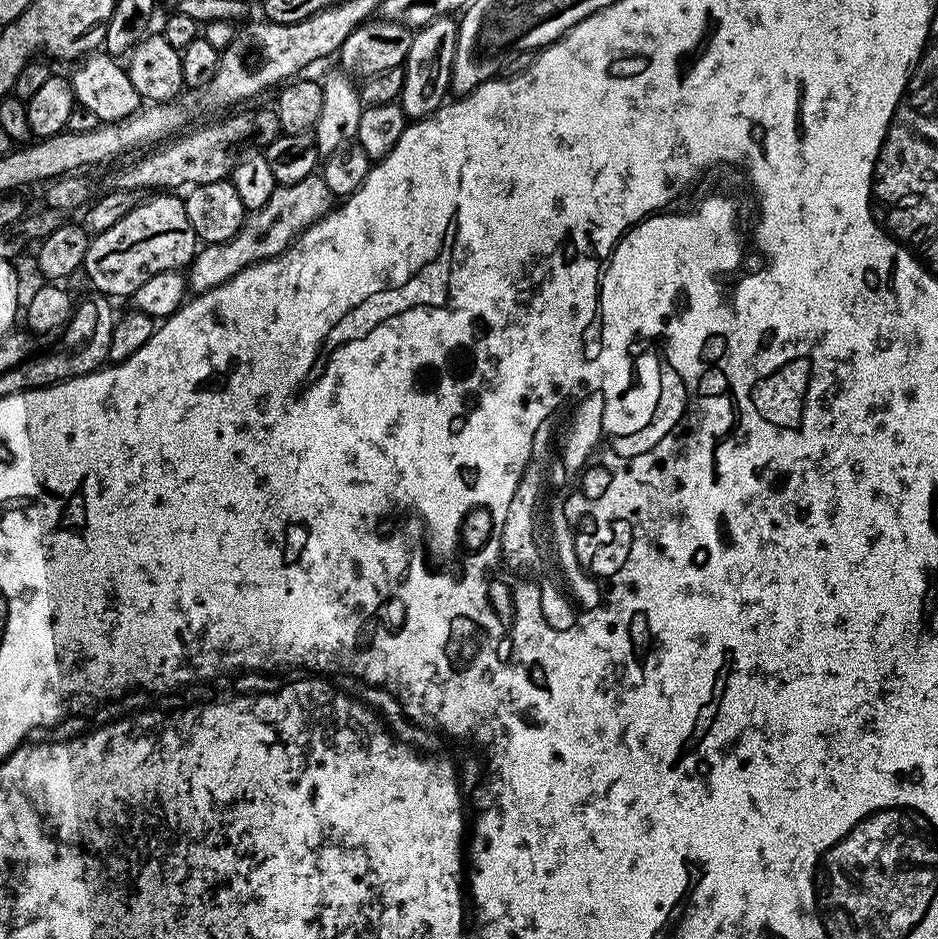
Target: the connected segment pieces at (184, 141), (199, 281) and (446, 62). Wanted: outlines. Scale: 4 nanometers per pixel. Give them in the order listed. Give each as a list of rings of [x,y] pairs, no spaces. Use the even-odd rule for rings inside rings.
[[[264,108],[254,114],[236,114],[205,128],[196,129],[190,136],[179,135],[169,142],[163,143],[149,156],[144,156],[133,168],[128,168],[117,178],[115,187],[120,190],[181,190],[189,186],[218,182],[227,179],[239,160],[242,140],[253,135],[267,146],[282,134],[281,123],[275,109]]]
[[[313,174],[302,178],[302,182],[277,186],[274,194],[270,194],[270,202],[266,202],[266,206],[261,208],[251,209],[245,215],[244,225],[229,240],[221,244],[204,244],[197,251],[190,265],[190,271],[192,271],[192,276],[190,272],[191,291],[196,294],[209,292],[211,288],[217,288],[219,284],[226,283],[230,277],[236,276],[243,268],[249,268],[251,264],[257,264],[260,260],[269,260],[282,254],[311,224],[328,215],[333,207],[334,197],[324,181],[323,175]]]
[[[451,15],[440,16],[424,28],[413,31],[410,54],[406,54],[402,65],[404,81],[398,101],[409,121],[421,120],[434,114],[449,99],[454,70],[454,50],[457,46],[458,24]]]

